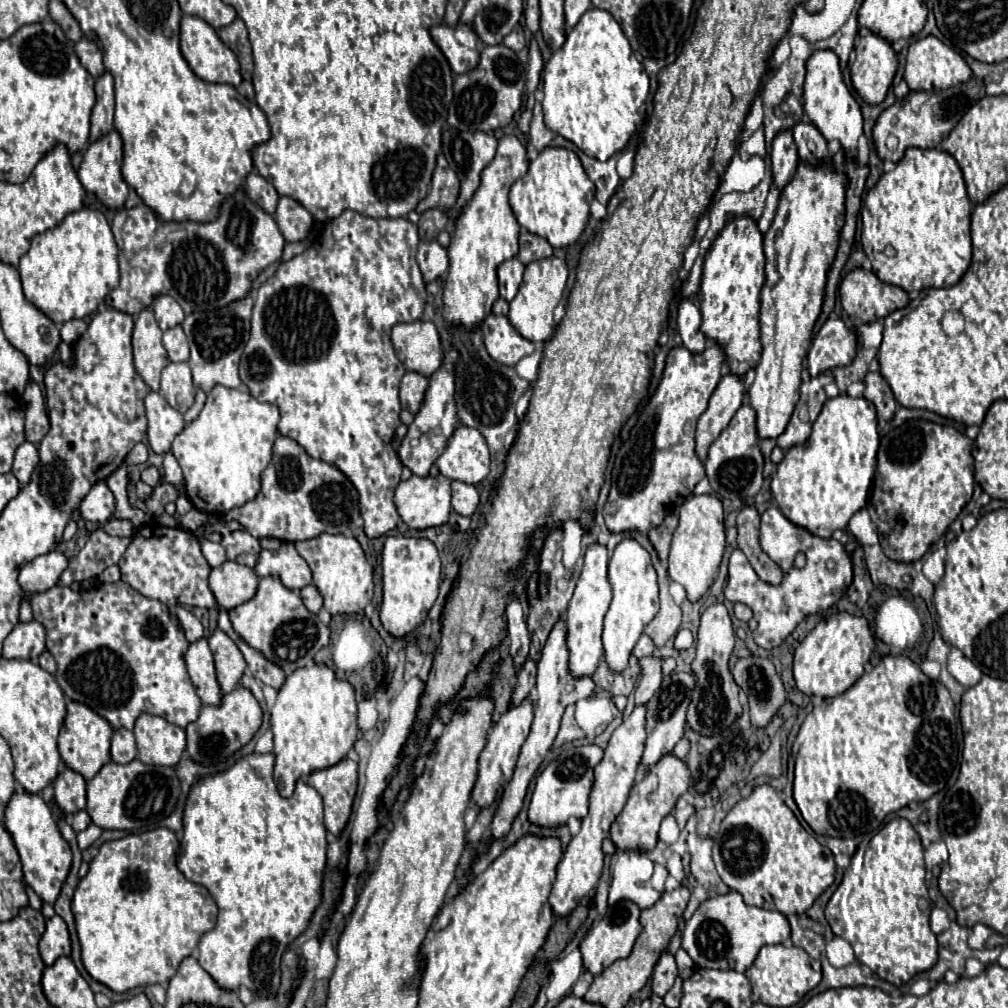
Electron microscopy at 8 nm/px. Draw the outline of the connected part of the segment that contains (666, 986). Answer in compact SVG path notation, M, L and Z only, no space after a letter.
M662 953L660 961L654 967L654 975L652 975L652 993L658 997L664 997L674 985L676 977L678 977L678 971L674 963L674 955Z

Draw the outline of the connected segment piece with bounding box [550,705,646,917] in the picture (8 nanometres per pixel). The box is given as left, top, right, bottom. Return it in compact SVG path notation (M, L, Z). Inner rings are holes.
M640 705L614 731L610 743L604 751L604 759L594 769L594 785L590 791L590 811L582 819L580 833L576 837L572 837L562 861L558 863L556 883L554 883L554 889L550 893L552 911L560 917L574 911L574 907L580 903L580 899L584 899L596 887L596 883L602 875L602 867L604 867L602 841L608 837L610 825L616 819L616 815L622 811L622 807L628 799L628 793L634 785L638 765L640 765L640 757L644 753L644 741L646 741L644 721L646 721L646 705Z

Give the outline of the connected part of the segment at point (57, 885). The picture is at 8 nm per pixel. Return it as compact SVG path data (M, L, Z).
M14 793L10 803L6 805L4 823L20 853L26 885L30 885L44 903L54 905L62 891L62 885L66 883L66 877L70 873L72 851L70 851L68 841L60 835L58 825L50 813L50 807L44 803L44 799L40 795Z

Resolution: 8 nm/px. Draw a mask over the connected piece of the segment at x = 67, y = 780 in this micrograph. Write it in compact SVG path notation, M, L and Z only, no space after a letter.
M64 769L56 781L56 805L66 817L72 817L78 811L86 809L86 781L72 769Z

